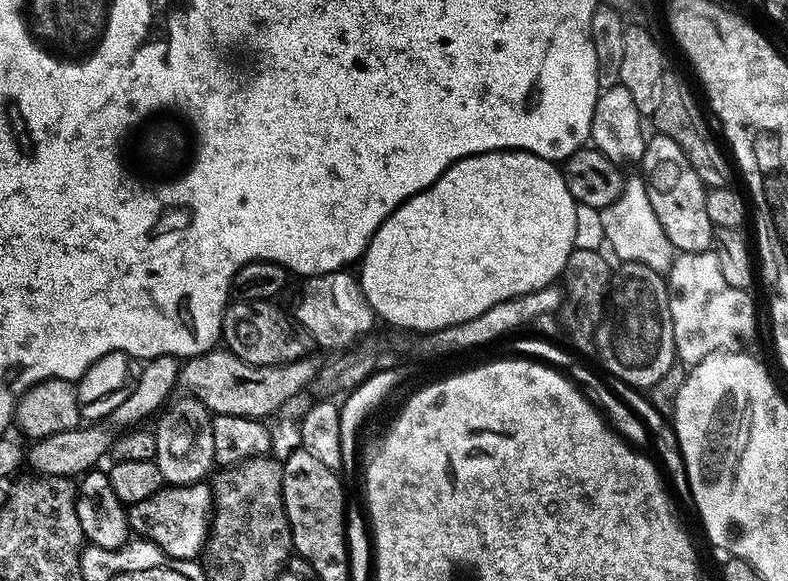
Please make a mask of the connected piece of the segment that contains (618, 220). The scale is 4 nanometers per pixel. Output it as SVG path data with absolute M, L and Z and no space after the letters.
M639 175L625 179L620 197L601 211L601 218L607 247L612 247L611 255L616 255L617 261L645 264L661 274L671 272L674 249L670 238L666 238L666 230L662 230L658 218L654 218L654 206L650 206L646 186Z

